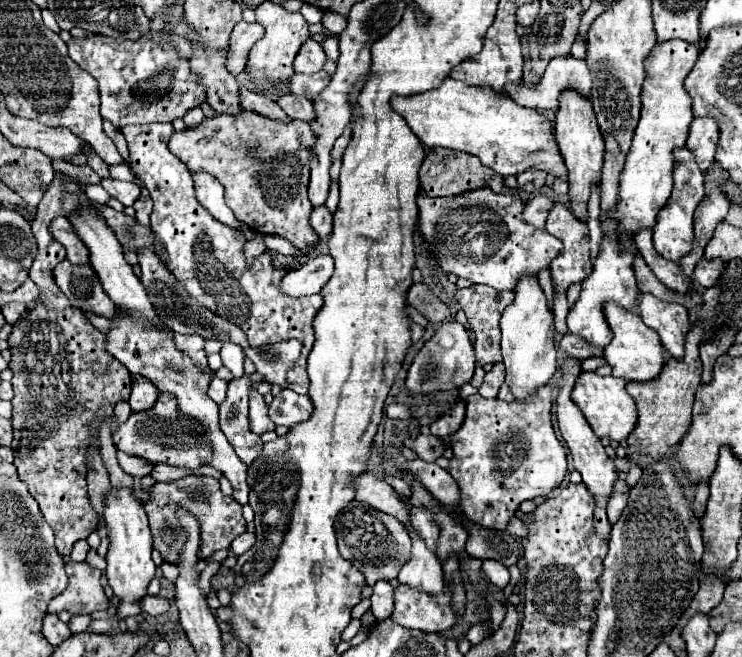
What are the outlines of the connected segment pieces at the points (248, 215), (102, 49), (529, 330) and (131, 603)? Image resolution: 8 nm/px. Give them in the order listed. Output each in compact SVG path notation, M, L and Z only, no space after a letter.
M242 110L238 112L238 116L226 116L226 114L216 114L216 116L206 116L200 126L194 126L194 128L184 128L180 132L174 132L170 142L168 142L168 148L174 156L178 156L186 168L190 172L206 172L206 174L212 174L214 178L220 180L220 184L226 188L226 204L236 212L236 218L240 222L244 222L246 226L250 226L254 232L260 232L260 234L276 234L276 236L282 236L286 240L290 240L296 248L308 252L308 244L312 242L318 242L318 236L316 232L310 228L310 212L312 212L312 204L308 200L308 194L306 194L306 188L308 188L308 178L310 178L310 152L312 152L312 146L314 146L314 132L310 128L308 122L302 122L302 120L270 120L268 116L258 116L258 112L250 112L250 110Z
M98 34L90 38L70 38L68 54L82 70L96 78L102 98L100 112L118 130L128 124L172 122L206 100L206 88L190 74L188 60L178 58L174 50L164 52L150 38L138 42L114 40Z
M526 276L516 286L514 302L502 312L502 358L506 366L506 384L514 400L528 400L534 390L546 386L556 372L554 318L536 276Z
M110 486L106 496L104 496L104 510L102 510L102 520L108 530L108 540L110 548L106 554L106 578L108 584L112 586L114 594L120 598L120 606L116 610L118 618L128 618L140 614L138 600L146 596L146 586L154 578L156 566L150 558L152 552L152 534L148 528L148 518L144 512L142 502L134 496L134 488L128 486Z

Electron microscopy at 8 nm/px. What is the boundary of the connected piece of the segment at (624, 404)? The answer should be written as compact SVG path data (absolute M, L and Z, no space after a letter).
M582 372L572 390L572 402L580 408L584 418L588 420L590 428L600 438L610 438L614 442L622 442L630 436L638 422L638 410L634 398L626 392L626 382L614 376L598 376L596 372Z

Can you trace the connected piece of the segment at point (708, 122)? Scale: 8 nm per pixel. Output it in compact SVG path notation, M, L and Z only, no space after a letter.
M694 118L690 124L686 148L694 154L702 172L706 172L714 162L716 144L718 144L718 122L714 118Z

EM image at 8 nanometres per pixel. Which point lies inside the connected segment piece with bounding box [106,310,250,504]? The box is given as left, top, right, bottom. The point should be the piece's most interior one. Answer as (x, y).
(144, 350)

